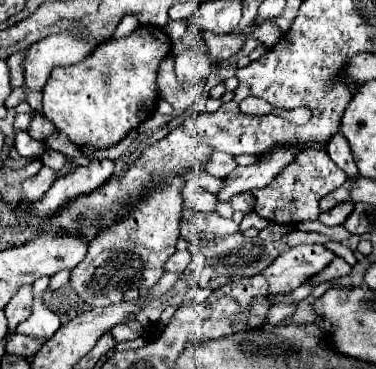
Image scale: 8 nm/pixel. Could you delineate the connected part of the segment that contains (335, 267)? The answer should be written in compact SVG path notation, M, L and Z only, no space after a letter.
M337 258L325 270L321 270L321 274L311 276L311 280L313 280L313 284L319 284L319 282L325 282L325 280L335 280L335 278L347 276L349 272L351 272L351 266L343 258Z

